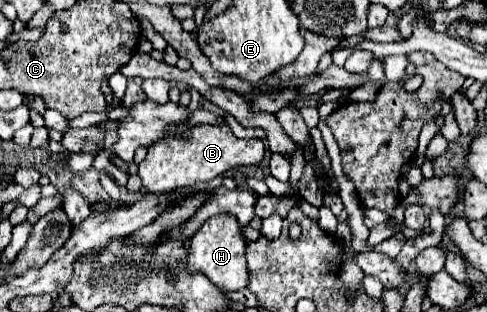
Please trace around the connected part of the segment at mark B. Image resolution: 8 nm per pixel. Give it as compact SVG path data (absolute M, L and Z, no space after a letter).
M195 125L189 133L193 137L191 141L181 137L165 137L165 141L147 147L147 157L139 163L139 177L149 193L201 187L241 165L257 165L265 153L261 139L239 139L227 125Z

